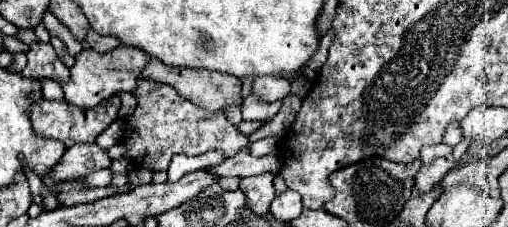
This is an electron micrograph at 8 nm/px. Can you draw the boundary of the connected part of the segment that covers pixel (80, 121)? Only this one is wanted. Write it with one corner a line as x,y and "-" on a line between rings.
112,96
110,100
102,102
98,108
90,108
90,110
80,110
76,106
70,106
68,102
58,102
58,100
44,100
40,98
32,108
30,108
30,122
34,126
34,132
42,138
54,138
60,140
66,148
78,144
78,142
94,142
96,136
112,122
118,118
118,110
120,110
120,98

